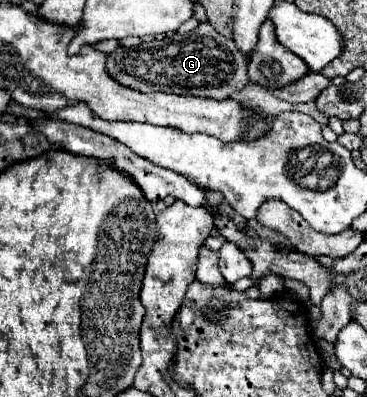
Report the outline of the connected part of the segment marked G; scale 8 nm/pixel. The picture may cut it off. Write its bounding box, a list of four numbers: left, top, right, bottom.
[107,20,247,100]

